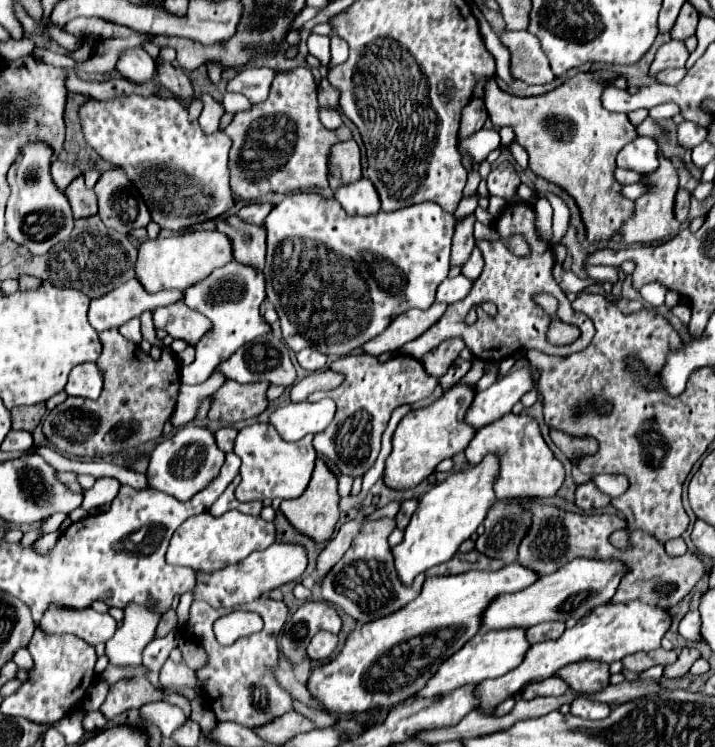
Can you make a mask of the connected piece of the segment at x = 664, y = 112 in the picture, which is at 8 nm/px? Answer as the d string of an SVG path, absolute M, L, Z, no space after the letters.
M663 103L663 105L657 105L653 109L649 109L649 117L659 121L659 119L671 119L679 115L679 107L675 103Z

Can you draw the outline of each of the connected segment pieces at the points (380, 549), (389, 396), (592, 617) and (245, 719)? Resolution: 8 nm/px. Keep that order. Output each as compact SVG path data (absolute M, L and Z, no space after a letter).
M365 519L361 525L361 533L353 539L349 551L327 573L327 577L321 583L325 601L341 607L347 615L351 615L361 625L387 617L397 609L405 607L409 601L413 601L419 595L423 587L425 575L419 575L411 587L399 581L397 571L393 567L391 547L387 543L387 537L391 535L393 529L395 529L395 519L377 519L377 521Z
M345 355L337 361L331 363L331 371L335 373L341 373L345 379L339 387L331 389L331 391L321 391L321 393L311 393L309 395L309 401L315 401L317 399L323 399L323 397L329 397L337 403L337 413L333 417L333 421L329 423L329 427L321 433L317 433L313 437L313 447L317 451L321 451L329 461L333 461L339 469L341 475L351 475L351 477L363 477L375 463L377 455L379 455L379 447L381 447L381 435L391 419L391 413L401 407L401 405L413 405L415 401L421 401L421 399L427 399L433 389L437 387L437 377L429 375L423 367L421 367L421 361L409 357L409 355L397 355L385 363L377 363L375 357L371 355Z
M639 599L627 601L627 603L609 603L595 607L589 615L577 621L575 627L567 629L559 639L541 641L531 645L529 655L525 655L525 663L517 667L517 671L509 671L509 675L501 675L501 679L485 679L485 683L479 683L475 689L475 695L481 699L479 711L483 715L491 715L491 709L499 705L501 701L515 697L523 691L525 685L533 681L541 681L547 677L553 677L561 667L583 661L583 659L595 659L603 663L621 661L625 655L637 653L637 651L651 651L661 647L663 635L669 631L673 617L667 609L657 605L647 605Z
M269 597L257 599L257 601L241 605L237 609L259 613L265 621L265 627L259 633L243 637L229 647L219 645L215 639L215 633L213 633L213 623L231 611L217 611L204 601L195 601L191 605L191 617L183 629L183 635L199 641L203 645L203 649L209 653L209 663L197 671L197 677L201 677L205 683L209 683L209 687L205 687L205 697L211 703L217 719L233 721L243 727L255 729L255 727L267 725L267 723L279 719L281 715L293 711L291 697L281 687L277 687L277 683L271 675L271 667L275 667L275 663L279 663L279 657L281 657L279 647L277 647L277 635L281 633L281 627L285 625L289 611L283 601L273 601Z

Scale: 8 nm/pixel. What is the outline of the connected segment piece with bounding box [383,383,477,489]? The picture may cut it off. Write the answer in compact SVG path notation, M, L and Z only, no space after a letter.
M457 383L453 389L445 391L431 405L407 413L395 429L393 435L393 451L387 459L387 467L383 473L383 481L391 489L409 489L419 485L425 477L429 477L435 467L443 461L461 453L467 443L473 439L475 429L465 421L465 415L475 397L475 385Z

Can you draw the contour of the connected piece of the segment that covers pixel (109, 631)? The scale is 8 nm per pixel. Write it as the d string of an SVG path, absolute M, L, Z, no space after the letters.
M51 607L43 615L39 627L41 631L45 631L45 635L71 633L95 647L97 643L105 643L115 633L117 621L109 613L103 615L93 609L65 611L59 607Z

